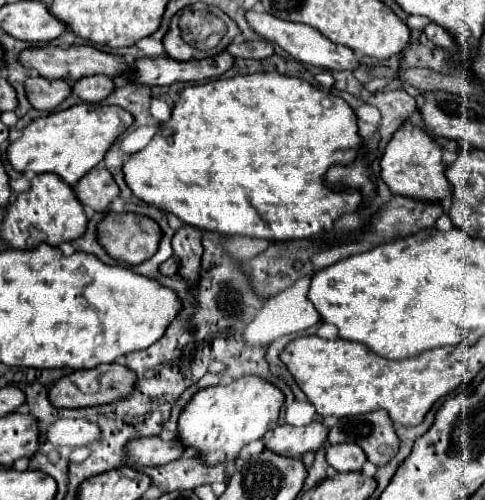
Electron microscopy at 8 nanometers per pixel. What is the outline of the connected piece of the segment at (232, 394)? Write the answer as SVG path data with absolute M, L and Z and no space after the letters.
M241 377L229 385L201 389L181 411L177 423L177 439L183 447L195 449L197 457L207 467L235 461L245 445L261 439L267 431L277 427L283 399L283 393L275 385L259 377Z

